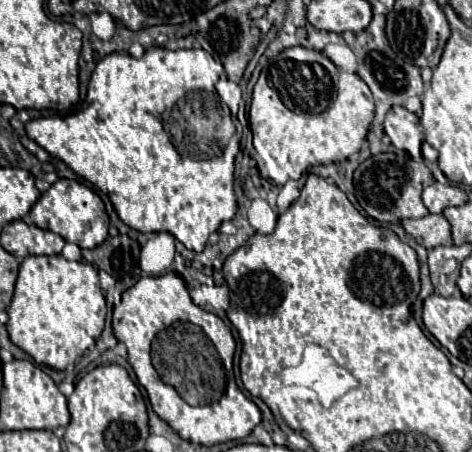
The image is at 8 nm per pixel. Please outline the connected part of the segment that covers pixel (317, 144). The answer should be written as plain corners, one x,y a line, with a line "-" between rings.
300,45
284,49
274,59
270,59
270,63
262,69
252,95
248,120
253,135
253,146
259,156
256,160
257,169
261,177
270,179
274,185
282,187
288,179
300,179
302,173
312,165
344,161
352,153
356,153
364,143
372,117
374,117
372,93
356,73
340,71
320,51
306,49

